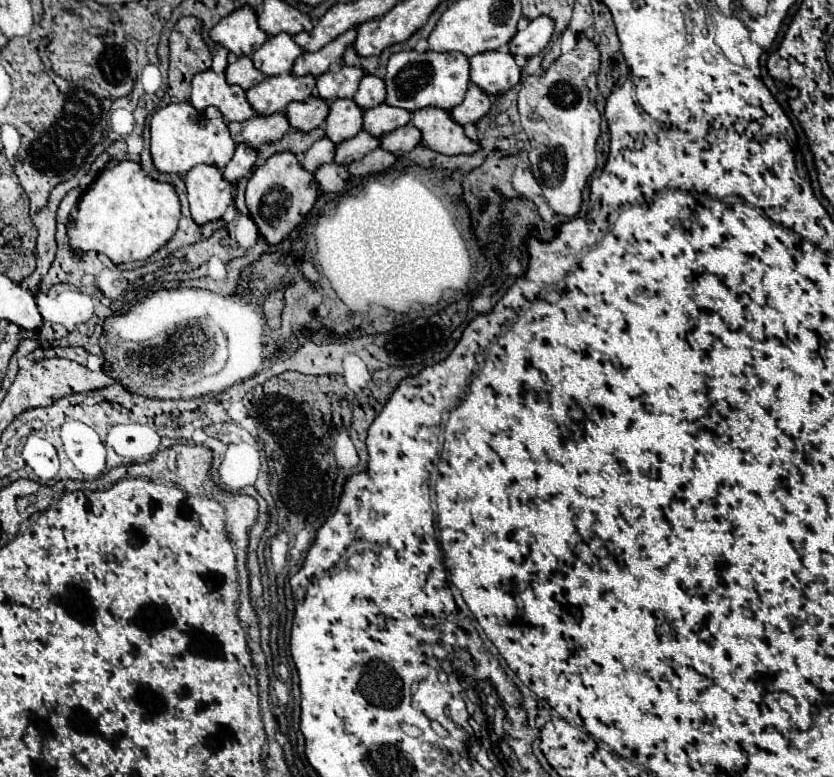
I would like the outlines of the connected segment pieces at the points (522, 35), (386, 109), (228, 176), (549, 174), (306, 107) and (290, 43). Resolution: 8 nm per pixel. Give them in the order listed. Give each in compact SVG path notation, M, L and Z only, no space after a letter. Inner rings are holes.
M548 16L534 18L528 28L520 30L508 44L508 50L516 58L532 58L536 56L548 42L554 30L554 22Z
M380 104L380 106L370 108L370 110L364 112L362 128L372 136L382 138L384 134L388 134L388 132L404 126L406 122L410 122L410 118L412 118L412 114L404 112L402 108Z
M240 144L236 148L232 160L222 170L224 172L224 180L228 180L230 184L236 184L238 180L242 180L254 168L254 162L256 162L256 150L246 146L246 144Z
M580 38L572 56L560 56L540 78L540 86L534 86L534 76L528 76L522 82L522 90L518 94L518 110L520 122L528 136L528 152L530 164L536 182L542 188L542 196L550 204L550 208L558 216L576 218L582 208L582 192L586 188L588 178L596 170L596 140L600 136L600 114L596 110L596 76L598 76L598 48L592 44L590 38Z
M310 96L306 102L288 104L284 108L284 114L288 116L288 124L292 130L310 132L318 126L324 126L328 110L330 110L330 102L318 96Z
M276 34L268 38L260 50L252 54L252 62L264 76L280 76L292 70L294 60L302 54L302 48L288 34Z

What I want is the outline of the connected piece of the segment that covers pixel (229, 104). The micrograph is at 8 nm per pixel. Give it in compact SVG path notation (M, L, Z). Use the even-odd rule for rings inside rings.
M206 70L196 74L192 80L190 104L200 114L204 114L206 108L214 106L226 122L244 122L254 116L254 110L246 100L246 92L240 86L230 86L224 72L216 74Z

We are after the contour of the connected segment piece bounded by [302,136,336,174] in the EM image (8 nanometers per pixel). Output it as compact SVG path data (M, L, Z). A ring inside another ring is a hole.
M326 136L318 142L312 144L312 148L306 152L306 158L304 158L304 170L314 174L320 166L324 164L330 164L334 160L334 150L336 150L336 144L330 142Z

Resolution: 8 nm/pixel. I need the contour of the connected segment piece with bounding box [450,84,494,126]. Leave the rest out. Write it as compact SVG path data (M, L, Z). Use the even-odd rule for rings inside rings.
M474 84L468 88L466 98L460 106L450 110L452 120L456 120L456 124L466 126L466 124L476 124L492 106L492 96L484 94L480 88L476 88Z

